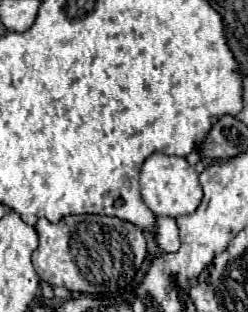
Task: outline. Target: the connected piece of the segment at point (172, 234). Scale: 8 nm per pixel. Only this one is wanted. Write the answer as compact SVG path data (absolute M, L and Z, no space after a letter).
M171 217L157 219L157 243L167 253L179 251L179 229L175 225L175 219Z

